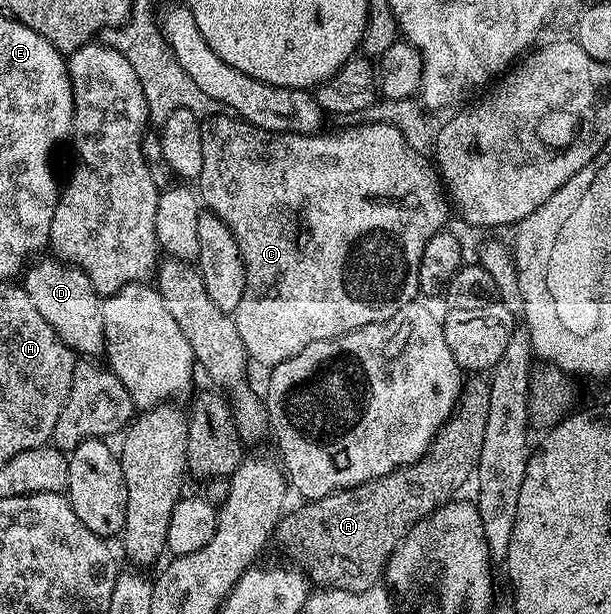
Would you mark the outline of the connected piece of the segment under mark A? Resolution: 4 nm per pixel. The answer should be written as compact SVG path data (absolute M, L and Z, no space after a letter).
M485 376L471 377L474 378L462 386L453 417L442 426L430 449L416 463L356 487L306 501L303 509L283 516L281 532L290 536L291 543L306 560L309 580L315 586L368 591L379 584L388 559L411 526L429 518L446 502L455 500L469 481L471 484L484 446L490 387Z

